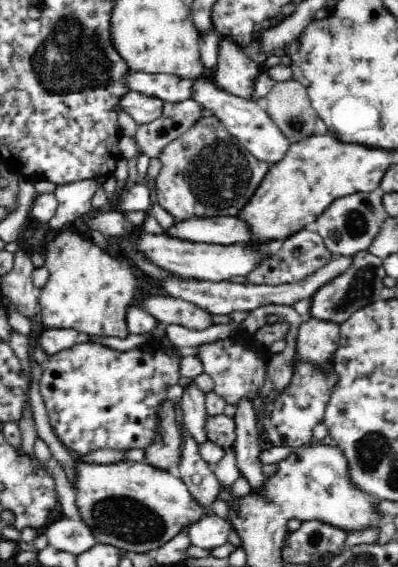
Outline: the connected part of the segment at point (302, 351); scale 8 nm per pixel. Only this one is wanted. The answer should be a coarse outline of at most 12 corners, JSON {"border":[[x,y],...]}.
{"border":[[317,317],[298,329],[296,356],[314,362],[338,349],[339,323]]}

